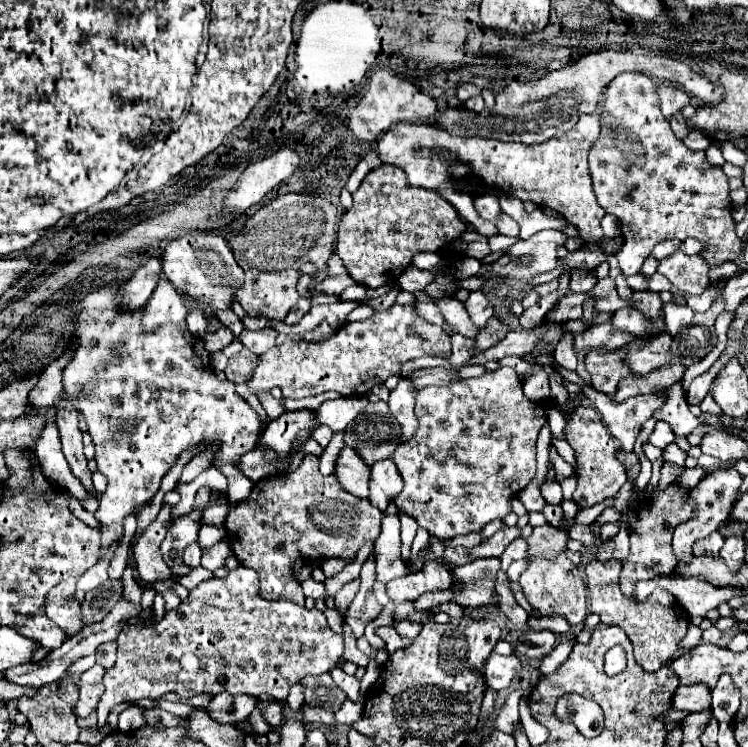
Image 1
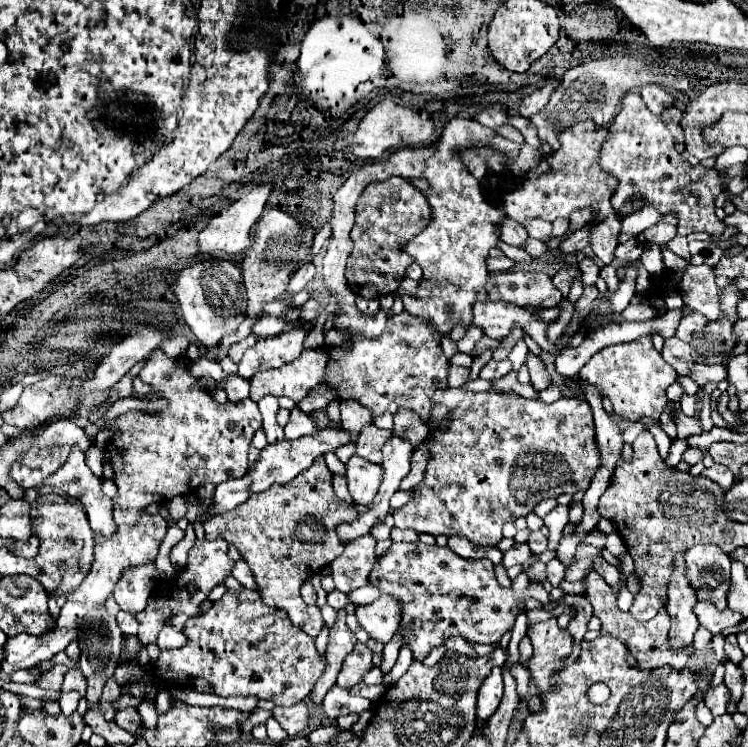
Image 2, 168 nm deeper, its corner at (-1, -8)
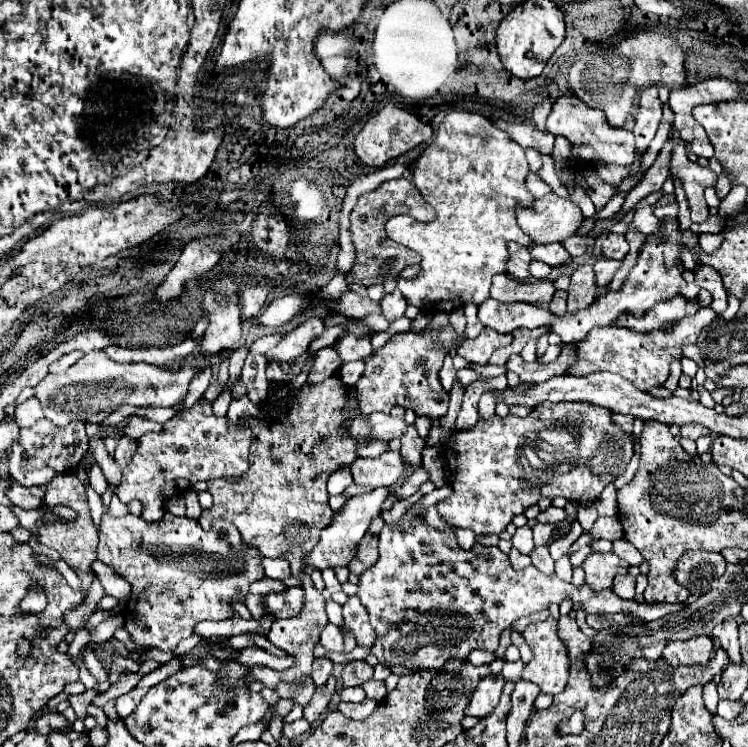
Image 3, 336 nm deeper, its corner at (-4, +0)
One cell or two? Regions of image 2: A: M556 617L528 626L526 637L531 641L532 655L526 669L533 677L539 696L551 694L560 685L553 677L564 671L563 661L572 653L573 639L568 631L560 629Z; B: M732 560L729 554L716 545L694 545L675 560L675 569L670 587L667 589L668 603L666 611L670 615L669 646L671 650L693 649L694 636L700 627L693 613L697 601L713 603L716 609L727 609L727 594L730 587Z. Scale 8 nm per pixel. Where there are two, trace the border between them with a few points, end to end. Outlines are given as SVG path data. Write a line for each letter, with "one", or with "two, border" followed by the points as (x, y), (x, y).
A: one
B: two, border (684, 554), (684, 575), (697, 600)

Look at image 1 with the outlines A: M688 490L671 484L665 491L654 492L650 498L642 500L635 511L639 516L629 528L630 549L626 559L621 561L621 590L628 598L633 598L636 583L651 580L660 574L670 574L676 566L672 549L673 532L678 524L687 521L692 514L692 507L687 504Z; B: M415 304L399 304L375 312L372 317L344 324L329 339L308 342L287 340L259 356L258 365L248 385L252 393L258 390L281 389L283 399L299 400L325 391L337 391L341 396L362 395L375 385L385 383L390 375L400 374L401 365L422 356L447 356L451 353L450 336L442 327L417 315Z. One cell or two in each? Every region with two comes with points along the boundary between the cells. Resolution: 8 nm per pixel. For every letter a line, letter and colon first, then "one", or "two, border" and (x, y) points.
A: one
B: one

